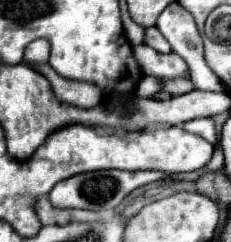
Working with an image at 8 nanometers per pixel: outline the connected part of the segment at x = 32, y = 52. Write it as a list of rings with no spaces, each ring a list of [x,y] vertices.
[[[32,41],[24,51],[24,61],[48,61],[48,41]]]

